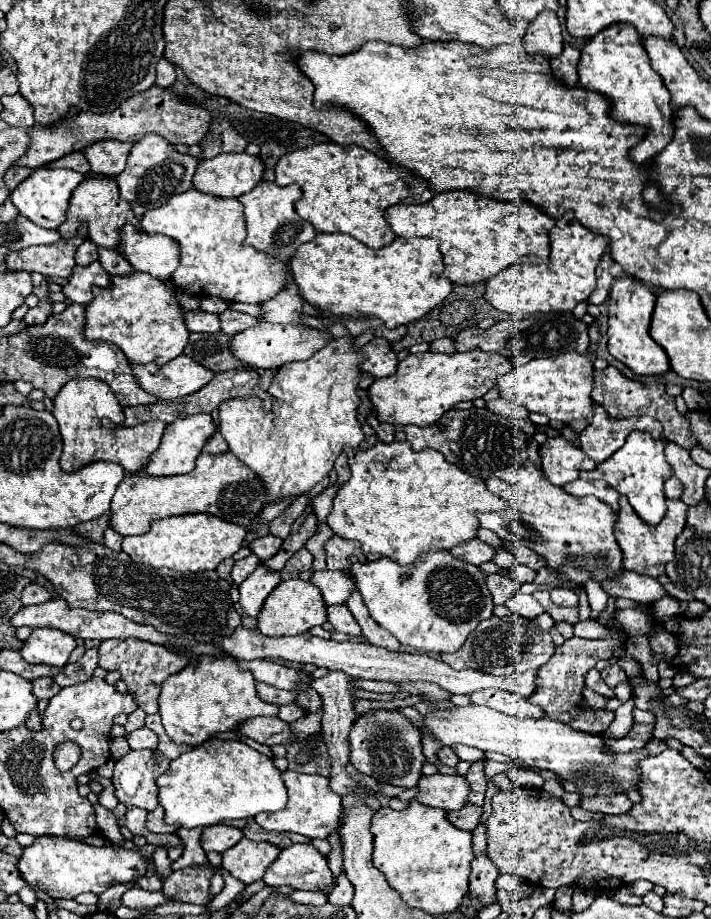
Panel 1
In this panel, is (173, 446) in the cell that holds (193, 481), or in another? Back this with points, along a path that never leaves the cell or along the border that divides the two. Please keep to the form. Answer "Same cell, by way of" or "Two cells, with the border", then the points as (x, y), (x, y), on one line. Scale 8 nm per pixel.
Two cells, with the border (143, 473), (150, 476), (188, 474), (188, 472), (194, 469), (196, 460), (202, 453)

